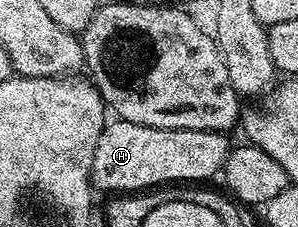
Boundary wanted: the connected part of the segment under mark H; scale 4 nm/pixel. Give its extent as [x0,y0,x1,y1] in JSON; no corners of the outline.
[92,118,231,194]

